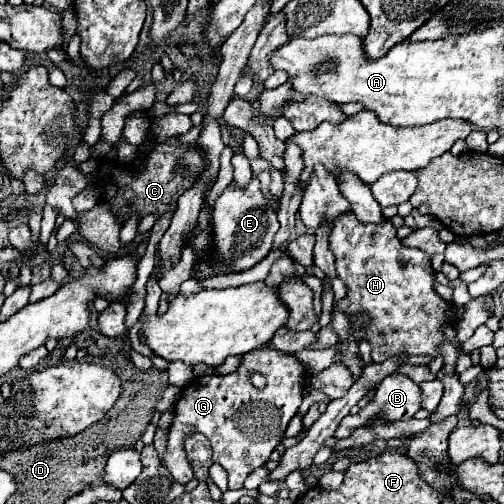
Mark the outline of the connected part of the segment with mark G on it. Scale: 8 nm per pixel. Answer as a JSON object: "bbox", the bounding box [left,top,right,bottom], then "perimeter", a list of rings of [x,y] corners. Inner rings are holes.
{"bbox":[163,342,307,490],"perimeter":[[[269,342],[241,356],[241,364],[231,374],[207,374],[195,378],[181,392],[181,398],[175,404],[175,418],[169,428],[163,466],[173,474],[177,482],[187,484],[193,478],[193,468],[185,458],[183,438],[193,430],[199,430],[211,442],[213,462],[225,468],[229,476],[229,490],[243,488],[245,478],[255,468],[263,466],[277,444],[285,438],[287,424],[297,414],[303,402],[305,382],[307,370],[303,362],[287,352],[271,348]],[[255,372],[259,372],[267,380],[263,390],[257,390],[251,384],[251,374]]]}

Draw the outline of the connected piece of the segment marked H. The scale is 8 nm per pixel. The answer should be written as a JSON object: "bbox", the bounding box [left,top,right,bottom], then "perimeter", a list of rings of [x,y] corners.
{"bbox":[329,212,463,374],"perimeter":[[[353,212],[349,216],[341,216],[337,224],[333,226],[329,234],[329,248],[335,256],[337,276],[347,286],[347,296],[339,302],[335,302],[335,308],[343,312],[345,316],[369,316],[369,324],[365,328],[353,328],[353,336],[357,340],[367,340],[371,344],[371,356],[373,362],[383,362],[391,356],[439,356],[443,358],[443,370],[445,374],[453,374],[457,366],[457,358],[463,352],[461,342],[449,340],[443,332],[445,324],[455,324],[455,306],[447,300],[443,300],[435,288],[433,288],[433,268],[431,268],[431,256],[417,250],[407,248],[397,238],[397,232],[393,224],[387,220],[387,224],[361,224]]]}

